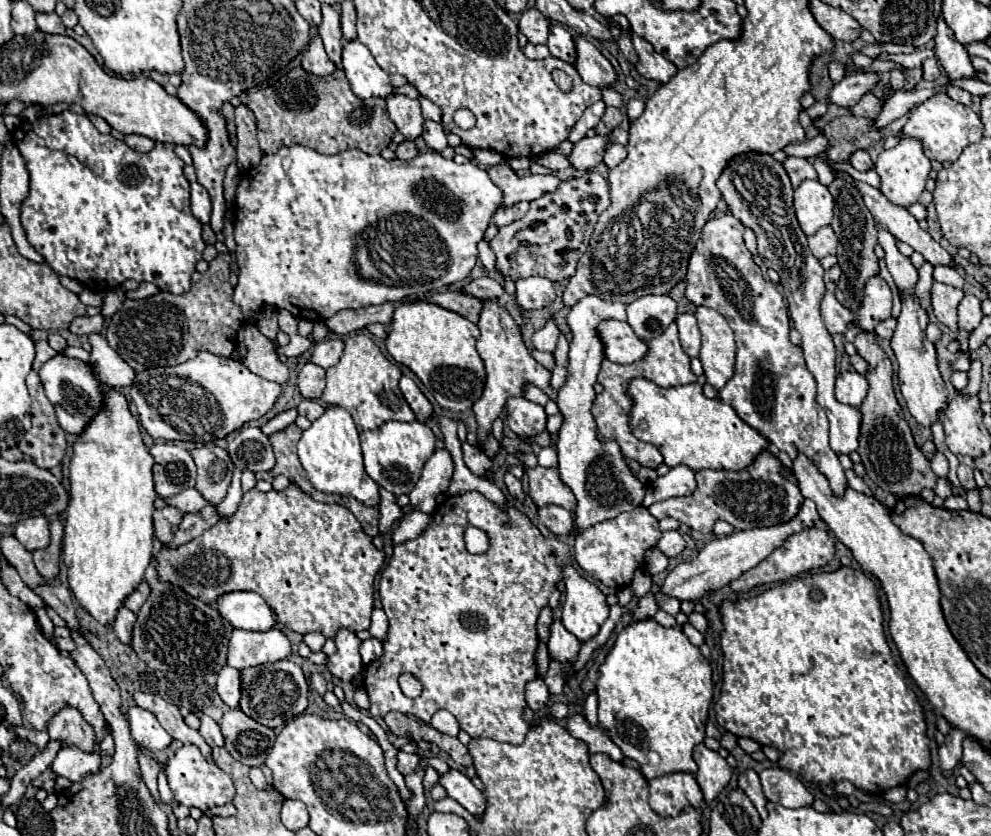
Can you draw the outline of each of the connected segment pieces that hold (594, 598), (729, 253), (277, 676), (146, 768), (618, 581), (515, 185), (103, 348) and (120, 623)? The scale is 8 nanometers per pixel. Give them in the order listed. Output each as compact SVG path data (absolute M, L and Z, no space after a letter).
M572 566L564 568L564 584L566 598L562 604L562 624L580 642L588 642L608 618L606 596Z
M730 214L708 220L706 226L702 228L702 236L690 256L690 266L688 266L686 298L696 306L708 306L718 310L728 320L738 346L736 370L734 376L720 390L720 400L730 404L746 424L756 428L762 436L766 436L772 444L778 446L780 452L786 452L792 460L798 454L804 454L808 460L812 460L818 472L822 472L828 478L834 496L842 498L850 486L838 456L828 446L828 420L826 420L826 412L822 412L822 406L816 402L816 380L806 368L802 348L794 346L788 338L790 318L782 294L772 282L764 280L760 268L752 260L752 254L744 246L742 234L744 234L744 226L738 220L734 220L734 216Z
M280 660L274 664L264 664L256 668L244 668L240 670L240 682L242 682L242 698L240 698L240 710L250 716L252 720L260 722L268 728L280 728L290 718L302 714L308 706L308 682L302 672L302 668L290 660Z
M138 754L138 762L140 762L140 770L142 770L142 780L146 782L152 798L160 804L160 794L158 794L158 784L156 784L156 778L158 778L158 772L160 772L160 764L148 756L148 754Z
M638 506L630 512L622 512L612 520L598 522L580 532L576 536L574 558L582 570L600 580L604 586L622 588L632 582L634 570L640 568L644 562L644 552L656 546L660 538L662 532L658 528L658 520L650 512L644 512L644 506Z
M502 160L500 164L492 166L488 170L490 178L494 180L494 184L498 184L498 188L502 188L504 192L504 200L502 206L512 206L520 200L536 200L548 192L556 192L560 178L556 176L534 176L534 174L526 174L526 176L518 176L508 160Z
M90 334L90 366L106 386L130 386L136 372L106 344L100 334Z
M122 606L118 616L116 616L116 620L114 620L114 632L116 632L116 636L118 636L118 640L122 644L130 644L132 642L134 622L136 622L136 616L126 606Z

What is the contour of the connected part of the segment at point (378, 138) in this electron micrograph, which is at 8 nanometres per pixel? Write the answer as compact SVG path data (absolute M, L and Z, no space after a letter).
M294 68L284 76L280 86L252 92L246 106L256 116L256 136L264 154L278 152L278 148L292 144L314 148L320 154L338 154L350 148L358 148L366 154L380 154L396 132L386 112L386 100L360 100L354 96L342 70L328 76L314 76L304 68Z

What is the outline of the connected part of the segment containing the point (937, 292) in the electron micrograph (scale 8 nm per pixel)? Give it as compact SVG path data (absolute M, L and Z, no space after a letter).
M940 282L932 284L932 310L934 310L934 316L950 332L958 332L958 326L956 326L956 308L958 308L962 296L964 296L962 290L956 290L956 288L940 284Z

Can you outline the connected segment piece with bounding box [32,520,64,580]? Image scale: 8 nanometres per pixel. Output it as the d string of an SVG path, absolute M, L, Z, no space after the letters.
M52 520L50 522L50 530L52 530L52 540L50 546L44 550L34 550L32 558L34 564L38 568L38 572L44 576L44 580L50 580L58 574L58 566L60 566L60 550L62 550L62 536L64 536L64 526L60 520Z

